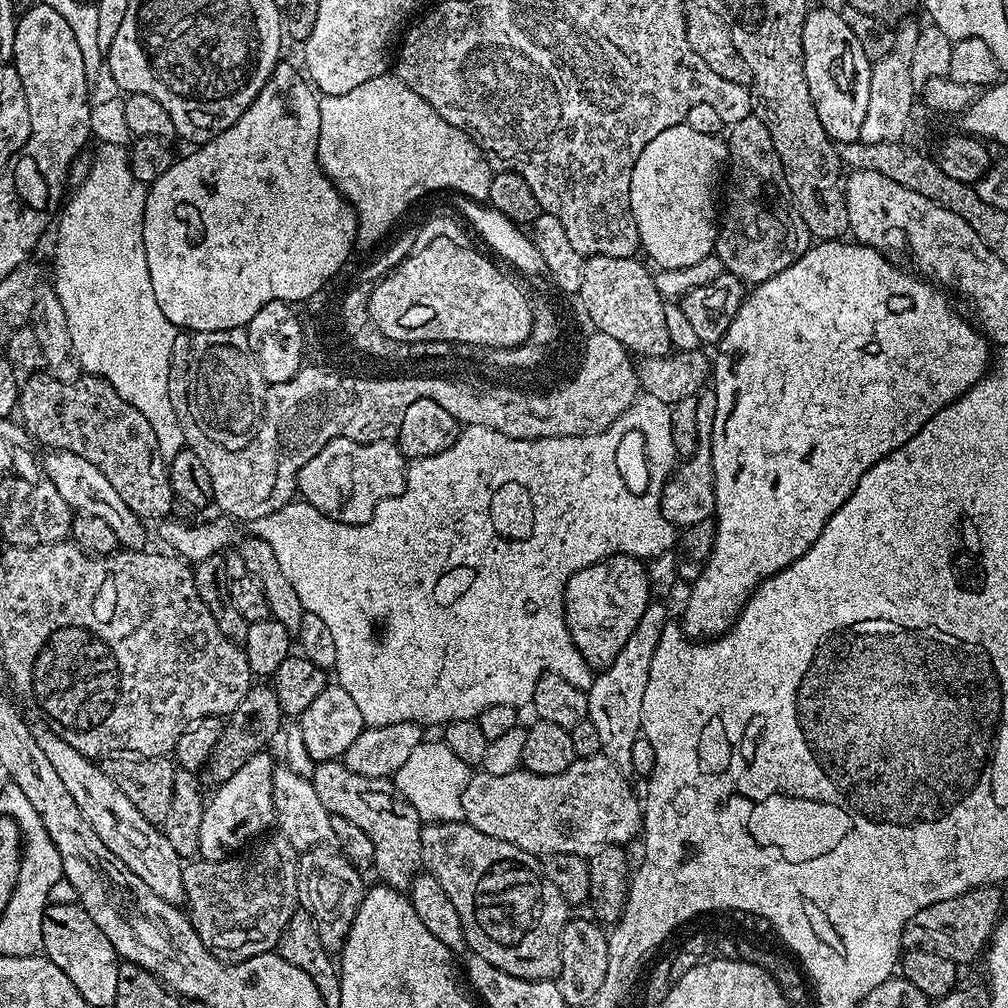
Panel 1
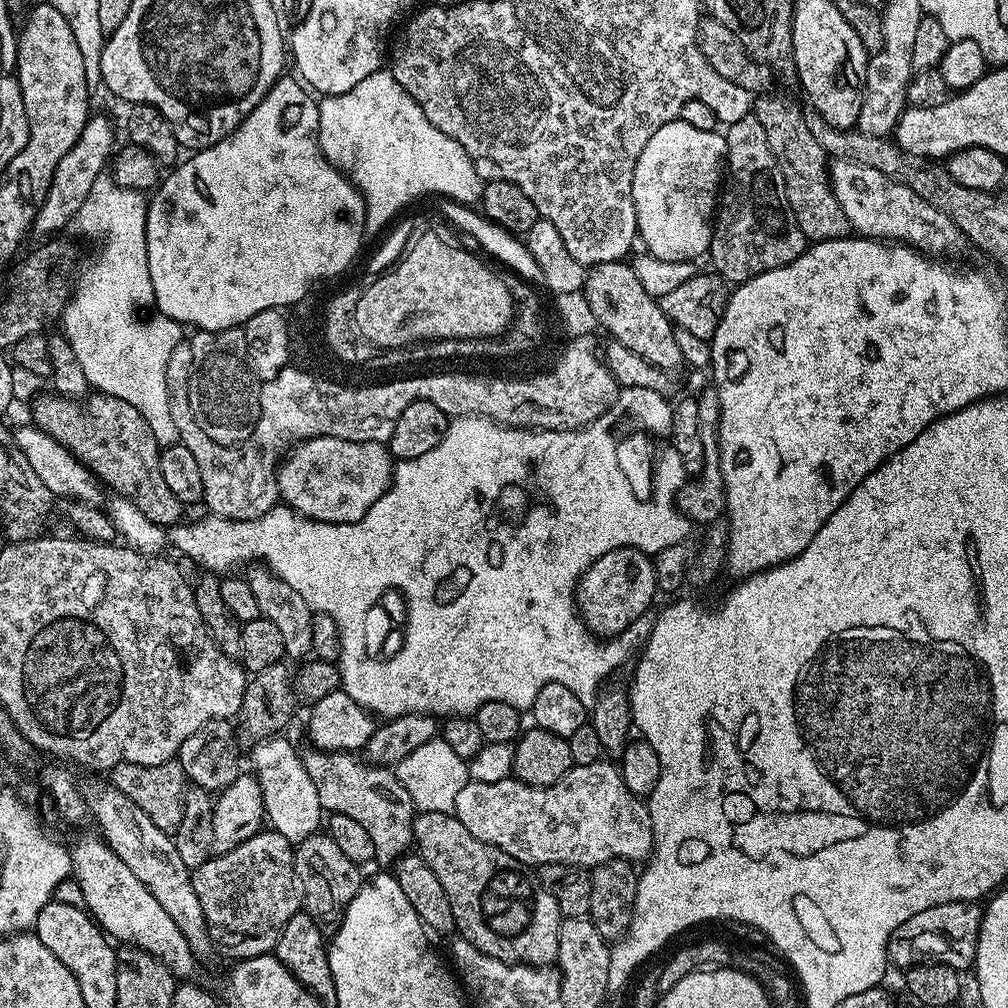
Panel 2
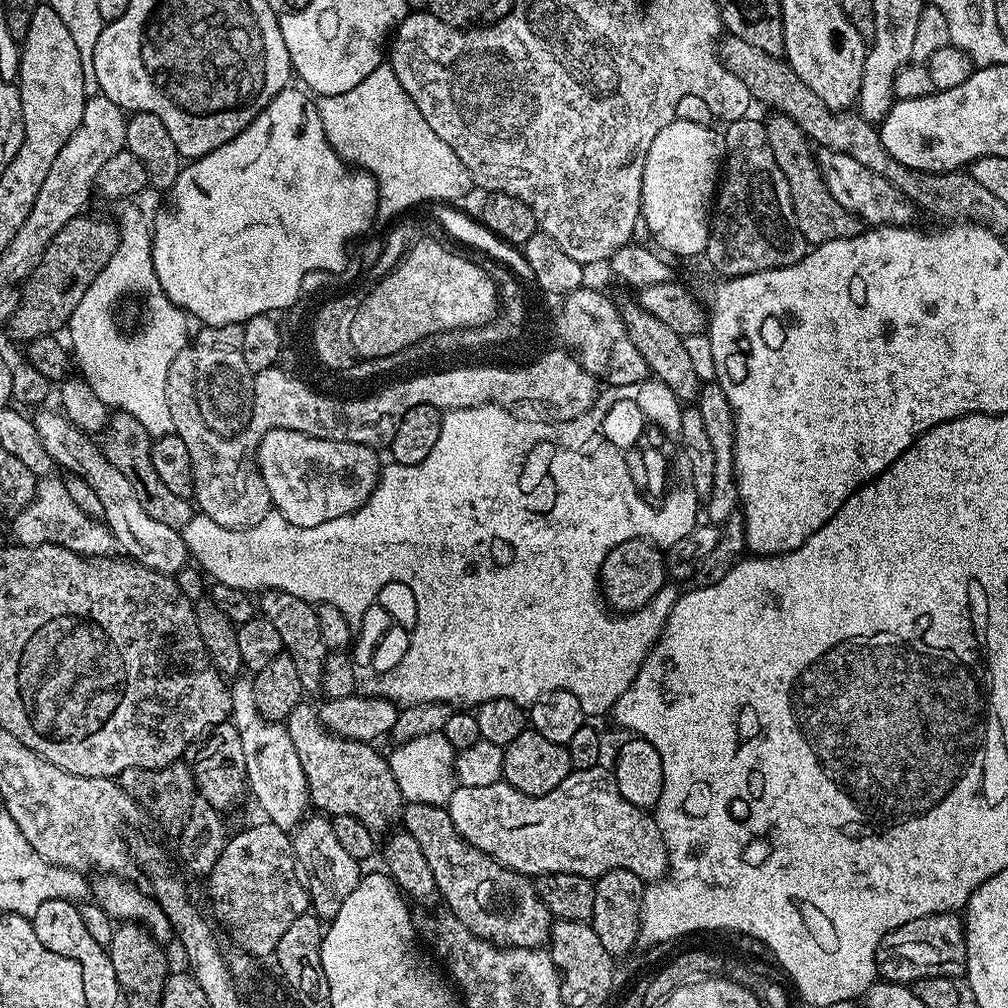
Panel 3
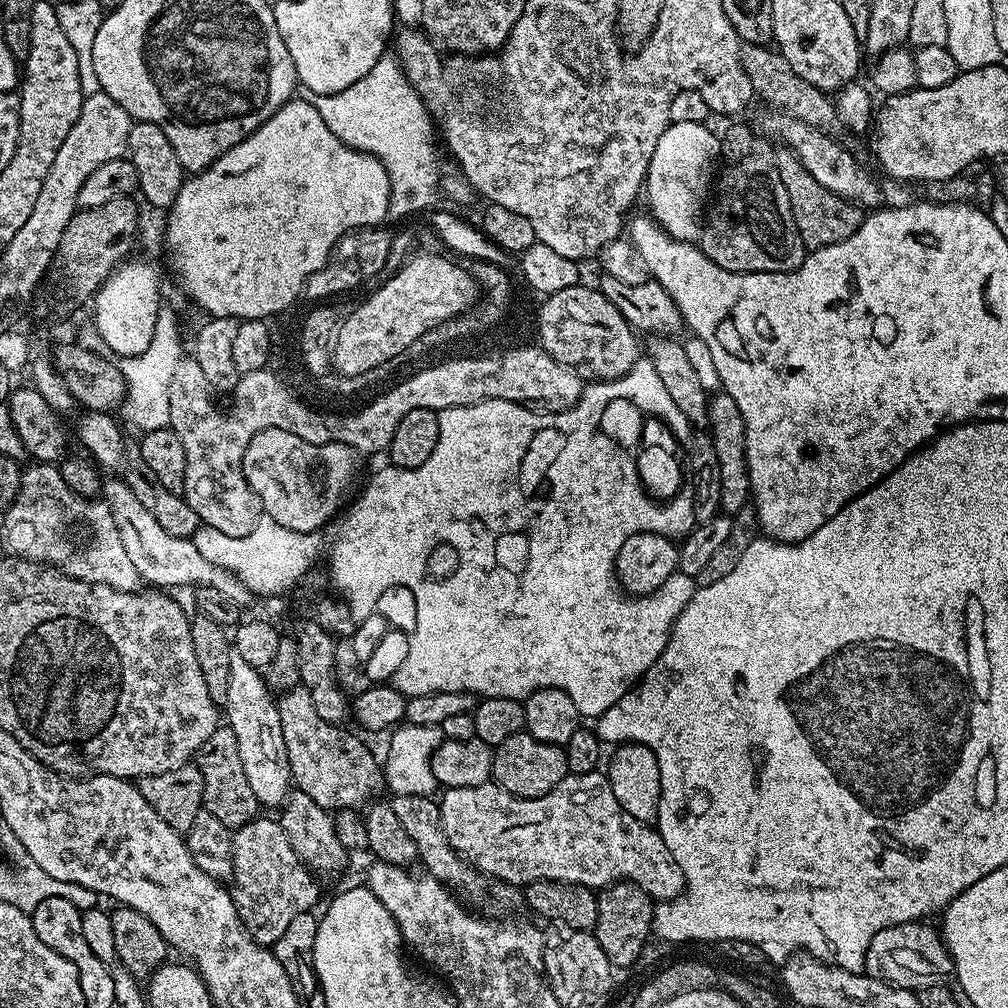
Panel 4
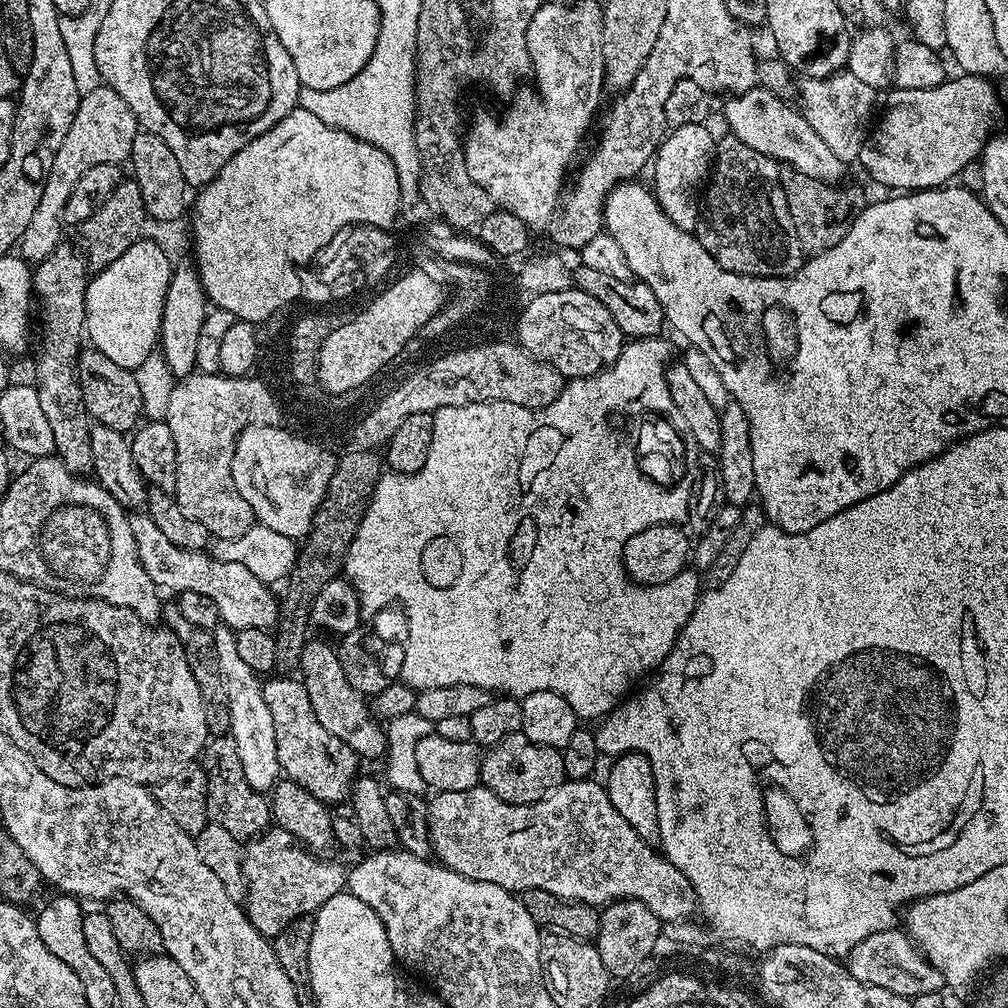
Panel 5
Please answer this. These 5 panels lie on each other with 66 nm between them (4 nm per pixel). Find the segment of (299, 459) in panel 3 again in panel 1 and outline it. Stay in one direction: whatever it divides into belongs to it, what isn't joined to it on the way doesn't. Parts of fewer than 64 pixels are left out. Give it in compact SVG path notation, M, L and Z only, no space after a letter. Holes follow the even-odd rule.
M332 439L299 471L297 491L305 503L331 520L344 525L365 524L380 500L398 497L404 492L407 465L393 440Z

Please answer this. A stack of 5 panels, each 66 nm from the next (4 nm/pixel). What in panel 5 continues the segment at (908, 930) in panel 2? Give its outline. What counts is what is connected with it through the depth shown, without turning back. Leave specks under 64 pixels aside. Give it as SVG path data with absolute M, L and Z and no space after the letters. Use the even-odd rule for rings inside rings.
M899 927L887 928L870 934L870 938L862 938L862 942L858 942L858 946L854 946L854 950L848 953L846 967L854 978L858 978L858 982L882 986L882 990L909 998L915 998L919 992L939 989L944 984L942 974L924 959L907 931Z

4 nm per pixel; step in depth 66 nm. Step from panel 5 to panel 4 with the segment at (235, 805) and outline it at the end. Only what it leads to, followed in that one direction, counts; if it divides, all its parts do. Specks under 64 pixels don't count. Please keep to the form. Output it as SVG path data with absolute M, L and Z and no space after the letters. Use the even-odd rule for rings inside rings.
M218 726L210 738L201 746L198 763L202 782L204 783L203 811L214 814L222 826L238 829L257 819L262 805L254 798L254 790L250 790L250 782L246 782L246 770L242 770L242 758L238 754L238 738L234 738L234 730L227 726Z

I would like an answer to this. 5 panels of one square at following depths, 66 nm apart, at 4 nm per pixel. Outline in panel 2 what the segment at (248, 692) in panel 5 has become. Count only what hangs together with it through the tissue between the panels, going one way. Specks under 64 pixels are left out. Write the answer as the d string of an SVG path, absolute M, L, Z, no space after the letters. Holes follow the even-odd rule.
M284 738L262 740L253 747L256 749L252 752L251 771L260 783L267 823L295 846L321 831L322 809L318 790L314 790L314 782L310 782L310 774L306 774L303 755L296 753L290 741L280 739Z

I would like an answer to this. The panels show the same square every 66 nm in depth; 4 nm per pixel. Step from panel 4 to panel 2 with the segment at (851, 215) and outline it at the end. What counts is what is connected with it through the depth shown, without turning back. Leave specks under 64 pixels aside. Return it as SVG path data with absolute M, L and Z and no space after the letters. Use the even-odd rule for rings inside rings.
M761 95L755 101L754 114L758 118L758 122L762 122L762 130L766 130L766 142L770 142L770 150L782 170L782 178L786 186L786 198L790 202L792 213L802 230L802 234L812 242L845 239L849 235L850 229L846 214L843 212L842 206L838 206L838 198L832 189L828 153L824 151L824 147L820 145L818 138L814 138L814 134L810 134L810 126L808 125L805 109L800 109L788 96L772 95Z

